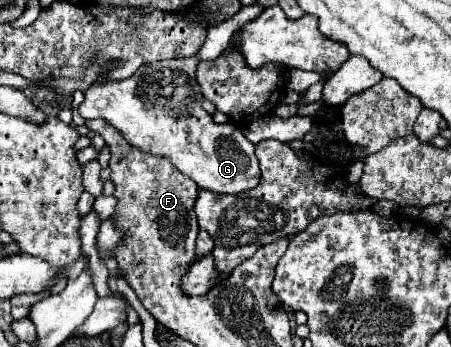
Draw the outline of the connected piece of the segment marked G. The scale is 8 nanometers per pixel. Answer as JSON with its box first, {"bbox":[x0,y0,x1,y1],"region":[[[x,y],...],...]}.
{"bbox":[79,57,261,195],"region":[[[177,57],[143,65],[133,77],[123,81],[95,81],[85,91],[79,115],[83,119],[101,117],[125,133],[125,139],[131,145],[169,157],[173,165],[177,165],[177,169],[191,177],[201,189],[231,195],[251,191],[261,179],[255,145],[243,137],[237,125],[217,125],[201,107],[203,95],[195,79],[197,63],[197,57]]]}

